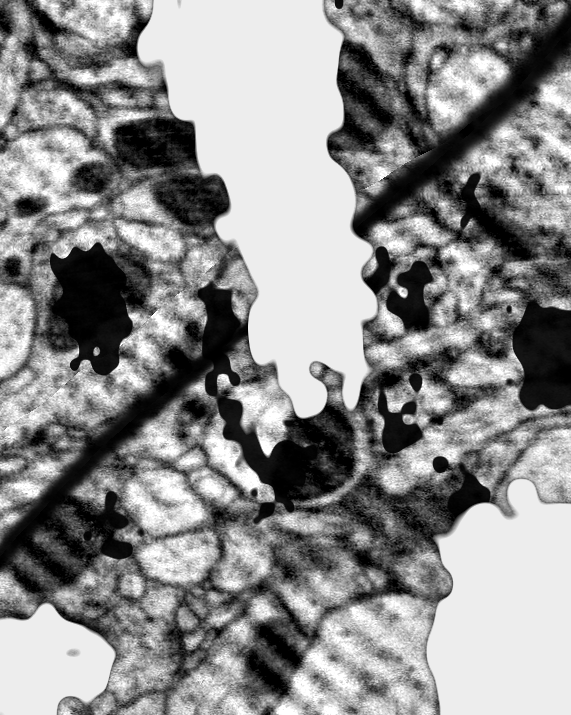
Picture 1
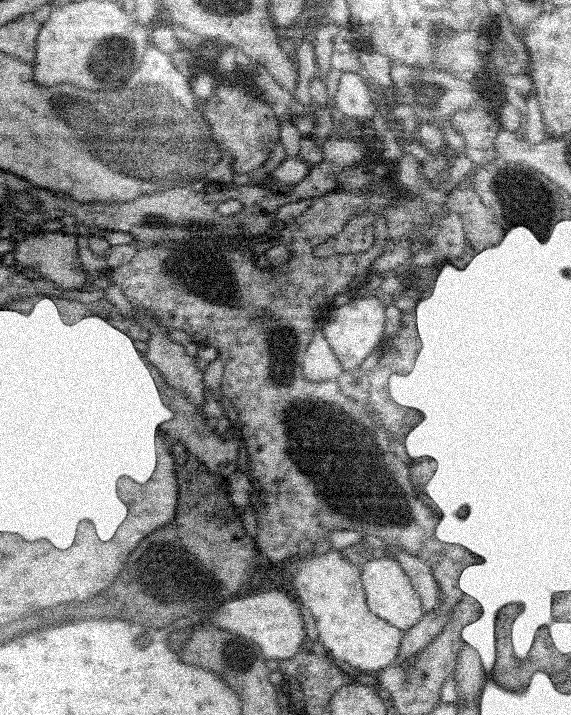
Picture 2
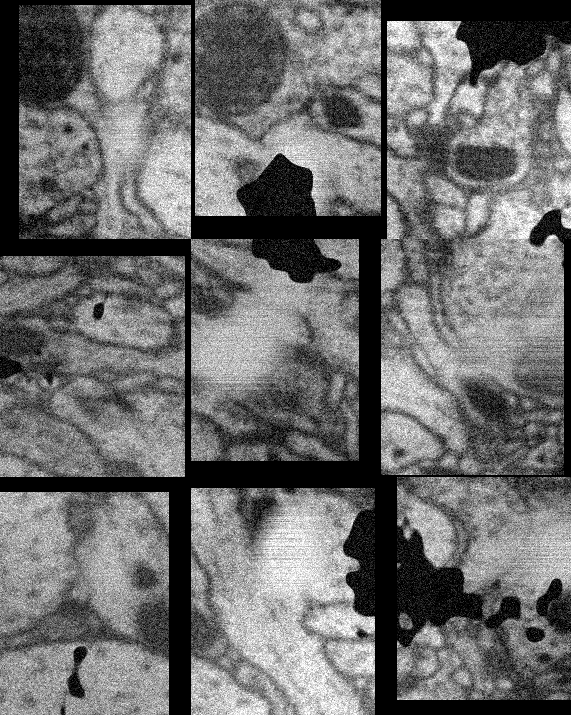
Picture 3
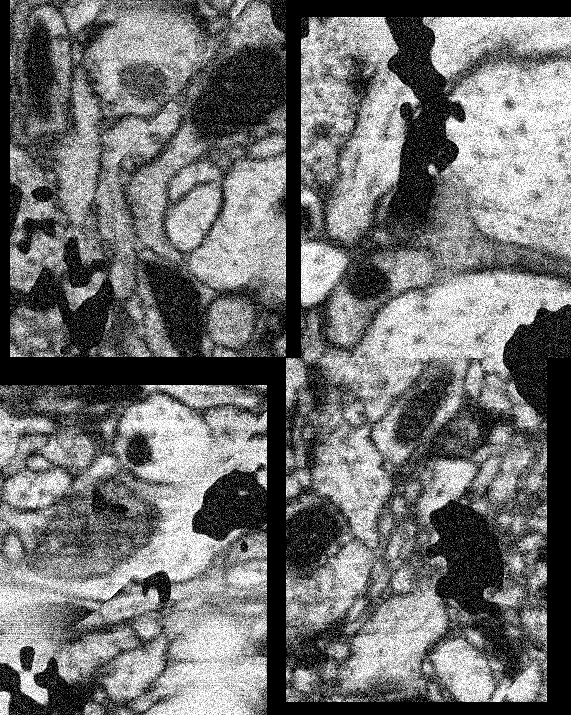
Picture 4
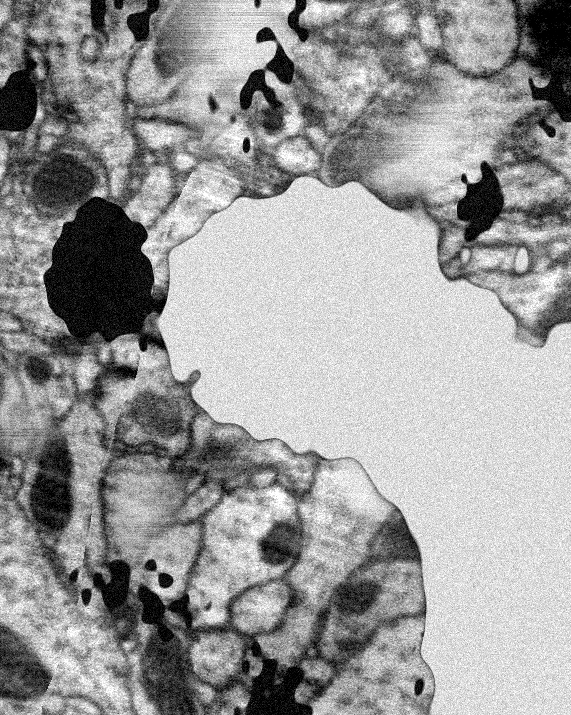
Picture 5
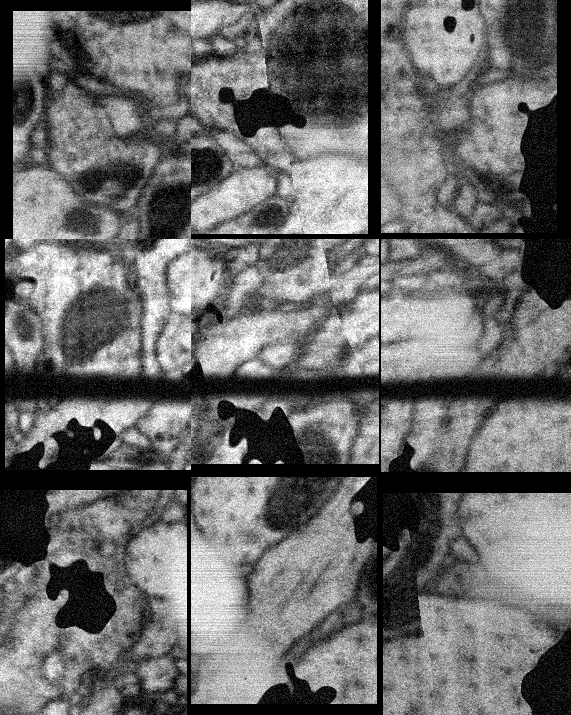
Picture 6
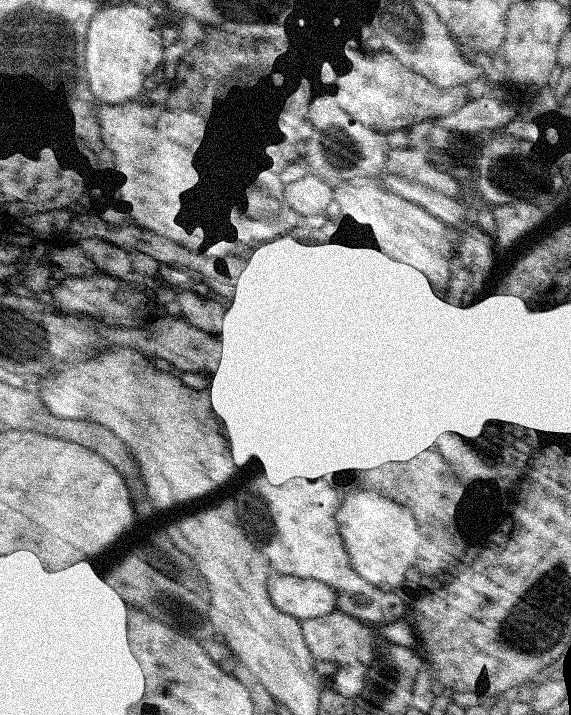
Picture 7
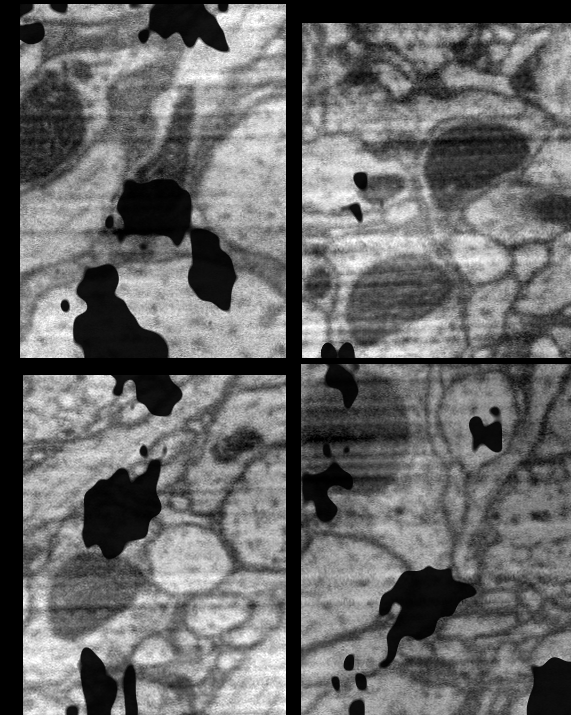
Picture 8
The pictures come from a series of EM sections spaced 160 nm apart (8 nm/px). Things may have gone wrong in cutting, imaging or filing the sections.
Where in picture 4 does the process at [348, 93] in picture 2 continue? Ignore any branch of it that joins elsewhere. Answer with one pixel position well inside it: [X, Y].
[443, 480]

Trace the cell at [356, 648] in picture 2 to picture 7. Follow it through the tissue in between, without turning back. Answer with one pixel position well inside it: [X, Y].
[283, 509]

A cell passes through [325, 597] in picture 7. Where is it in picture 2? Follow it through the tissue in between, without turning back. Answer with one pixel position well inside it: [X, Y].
[271, 620]

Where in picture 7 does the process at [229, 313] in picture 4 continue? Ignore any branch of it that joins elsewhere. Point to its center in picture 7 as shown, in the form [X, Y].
[339, 639]

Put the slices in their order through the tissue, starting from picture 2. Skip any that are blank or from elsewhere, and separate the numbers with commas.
2, 4, 5, 7, 3, 6, 8, 1

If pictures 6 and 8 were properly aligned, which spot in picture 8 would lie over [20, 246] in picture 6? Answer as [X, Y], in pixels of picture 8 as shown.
[315, 232]

